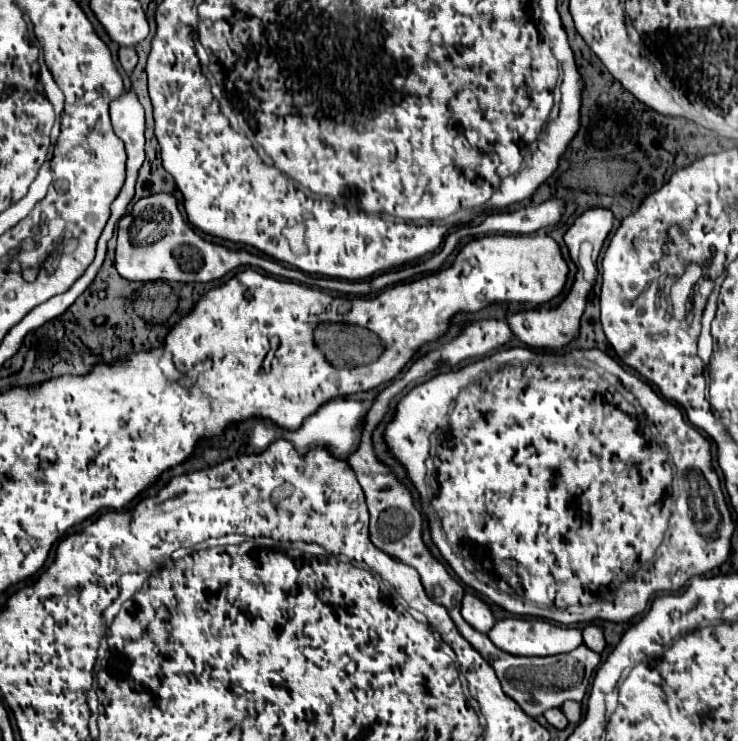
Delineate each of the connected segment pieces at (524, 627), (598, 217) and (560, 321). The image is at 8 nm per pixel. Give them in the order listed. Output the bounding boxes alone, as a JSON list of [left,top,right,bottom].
[[487,617,583,657],[563,207,613,263],[507,269,593,347]]

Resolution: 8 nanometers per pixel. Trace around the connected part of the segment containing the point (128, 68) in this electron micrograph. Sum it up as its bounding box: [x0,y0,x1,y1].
[119,47,137,73]

